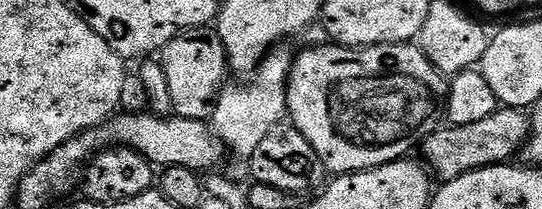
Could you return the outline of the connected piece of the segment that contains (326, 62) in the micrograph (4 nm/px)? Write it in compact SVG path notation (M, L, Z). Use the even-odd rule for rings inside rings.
M384 43L378 47L338 47L336 45L326 45L324 47L309 47L305 52L298 54L293 60L293 68L289 74L289 92L287 101L289 102L288 118L292 126L307 137L311 149L319 153L319 161L323 161L326 172L338 175L353 175L357 171L369 171L373 167L378 167L384 163L394 163L396 159L404 159L410 154L412 147L420 148L425 140L442 126L447 115L447 104L449 101L450 80L441 74L435 65L421 51L420 46L413 43Z

